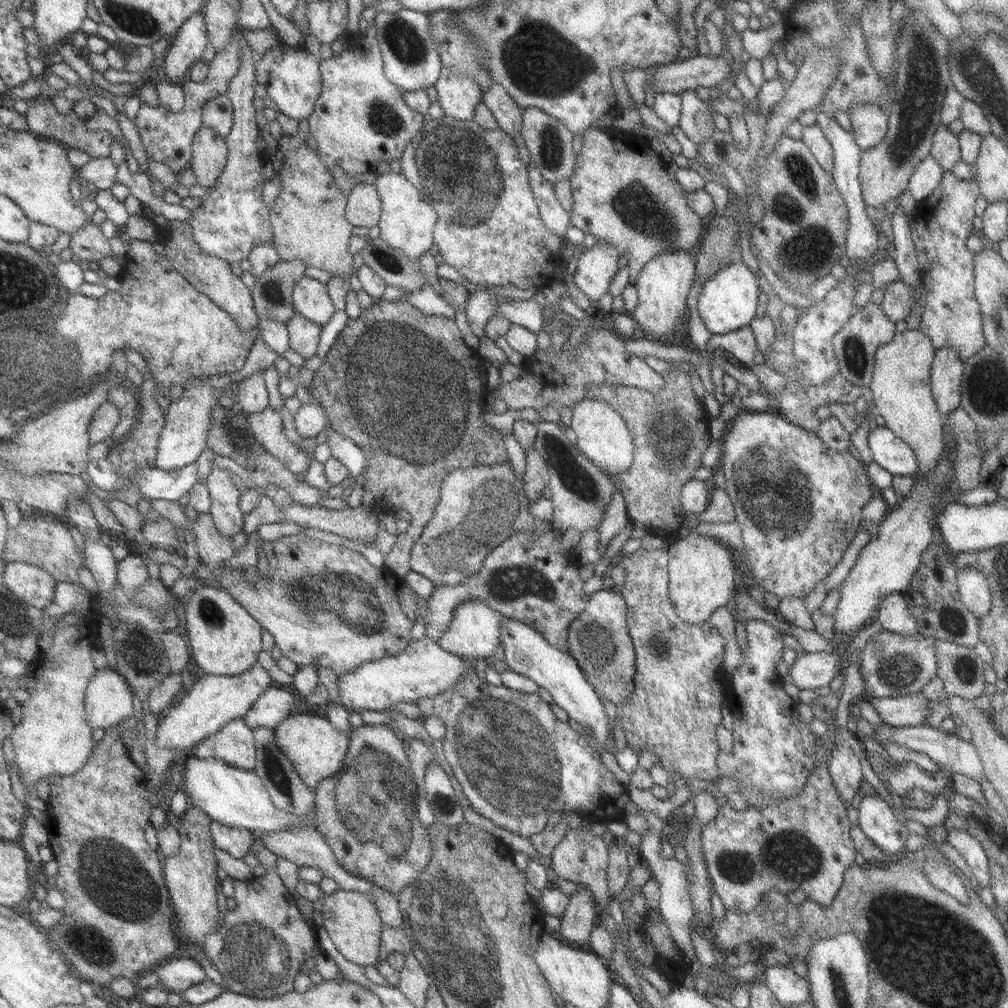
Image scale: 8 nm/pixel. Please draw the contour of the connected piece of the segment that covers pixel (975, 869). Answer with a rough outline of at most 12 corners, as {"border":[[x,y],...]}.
{"border":[[959,829],[945,842],[961,855],[972,883],[989,887],[988,859],[981,844]]}

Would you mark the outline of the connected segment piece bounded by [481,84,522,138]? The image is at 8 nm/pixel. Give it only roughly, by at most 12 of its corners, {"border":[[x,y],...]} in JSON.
{"border":[[498,84],[482,92],[481,104],[498,130],[520,132],[522,109]]}

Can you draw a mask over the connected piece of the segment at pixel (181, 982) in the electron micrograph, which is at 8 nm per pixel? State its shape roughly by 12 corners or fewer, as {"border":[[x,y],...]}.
{"border":[[192,957],[156,970],[162,988],[178,994],[207,979]]}

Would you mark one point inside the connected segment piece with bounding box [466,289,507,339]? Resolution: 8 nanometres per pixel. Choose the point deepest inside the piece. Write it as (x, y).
(481, 305)

